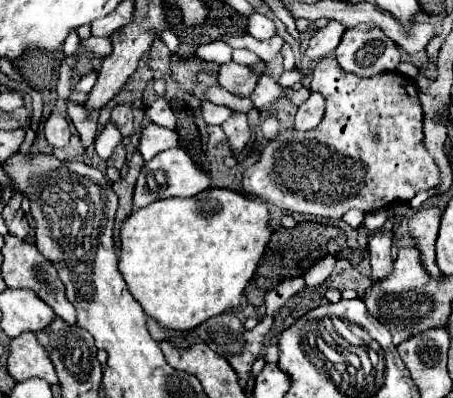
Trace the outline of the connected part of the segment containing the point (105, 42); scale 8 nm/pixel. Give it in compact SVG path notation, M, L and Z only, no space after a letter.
M89 37L87 41L81 41L81 47L93 51L95 55L107 57L111 53L111 39L109 37Z

